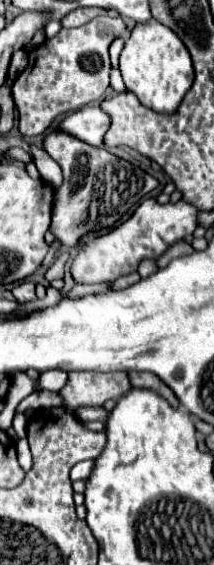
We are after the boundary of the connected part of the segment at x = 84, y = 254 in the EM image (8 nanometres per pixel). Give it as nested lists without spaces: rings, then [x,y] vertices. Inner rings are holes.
[[[146,199],[134,215],[102,237],[88,239],[76,253],[70,273],[76,283],[106,283],[122,275],[134,273],[142,259],[158,259],[170,245],[182,241],[198,227],[198,209],[180,199],[178,203],[160,205],[156,199]]]

